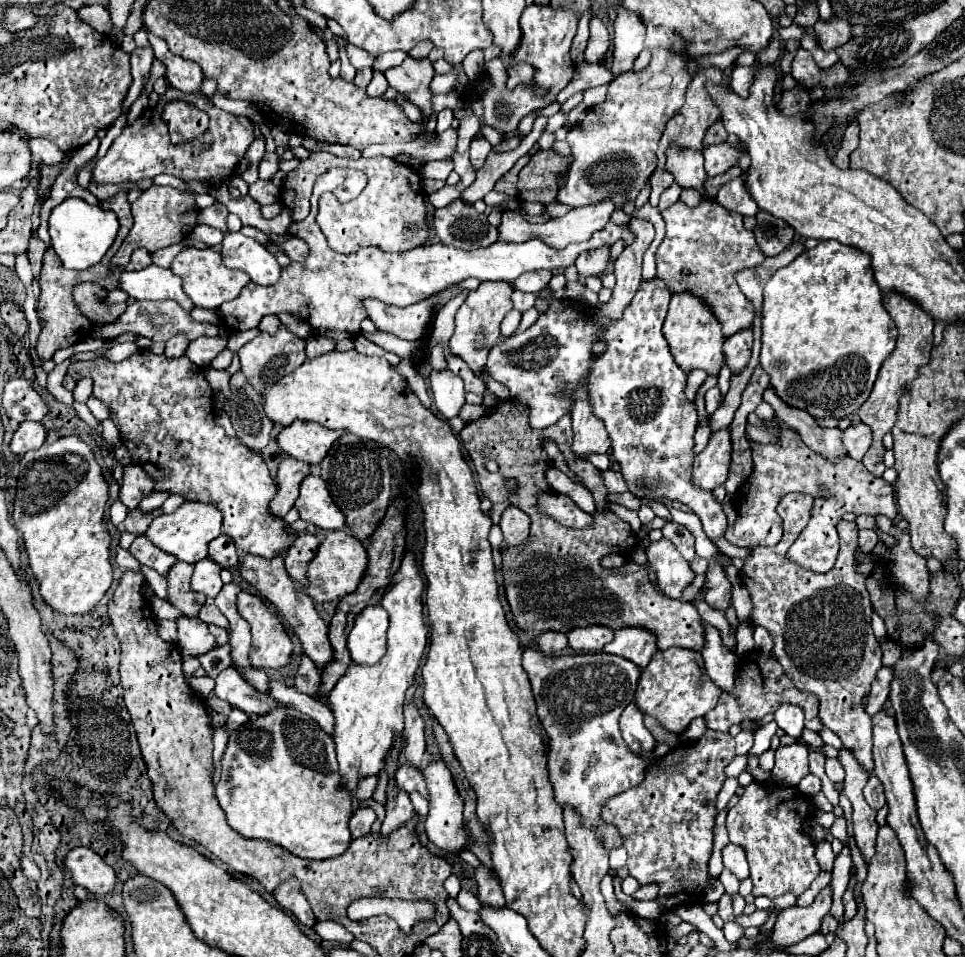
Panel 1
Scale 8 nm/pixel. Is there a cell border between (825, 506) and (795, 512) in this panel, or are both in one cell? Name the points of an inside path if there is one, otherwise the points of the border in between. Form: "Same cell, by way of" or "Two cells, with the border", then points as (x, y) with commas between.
Two cells, with the border (797, 492), (813, 495), (815, 501), (813, 511), (811, 512), (811, 519), (809, 525), (802, 531)

